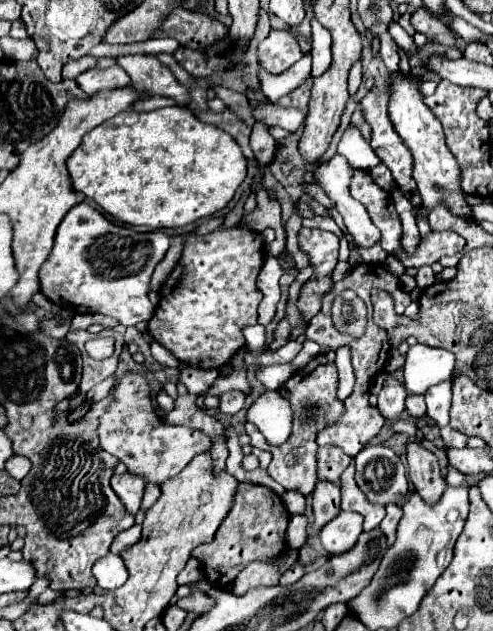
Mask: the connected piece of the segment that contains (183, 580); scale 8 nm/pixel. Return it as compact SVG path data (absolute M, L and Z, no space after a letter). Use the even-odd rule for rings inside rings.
M190 557L186 564L185 569L177 576L179 586L191 584L203 578L200 562L195 557Z

